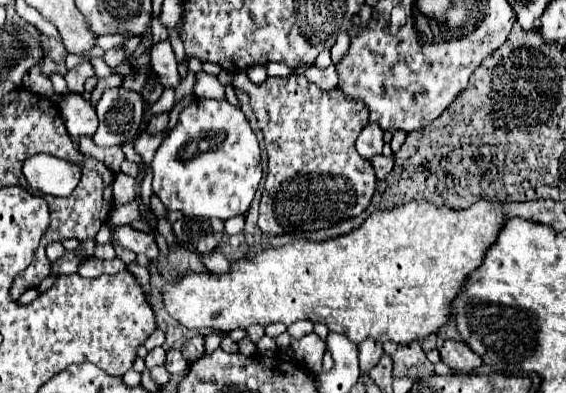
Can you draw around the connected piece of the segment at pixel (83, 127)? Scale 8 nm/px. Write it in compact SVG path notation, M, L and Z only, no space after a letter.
M70 92L70 94L62 96L60 114L62 114L62 120L64 120L68 134L74 140L78 136L92 136L98 128L96 110L88 100L84 100L82 94Z

